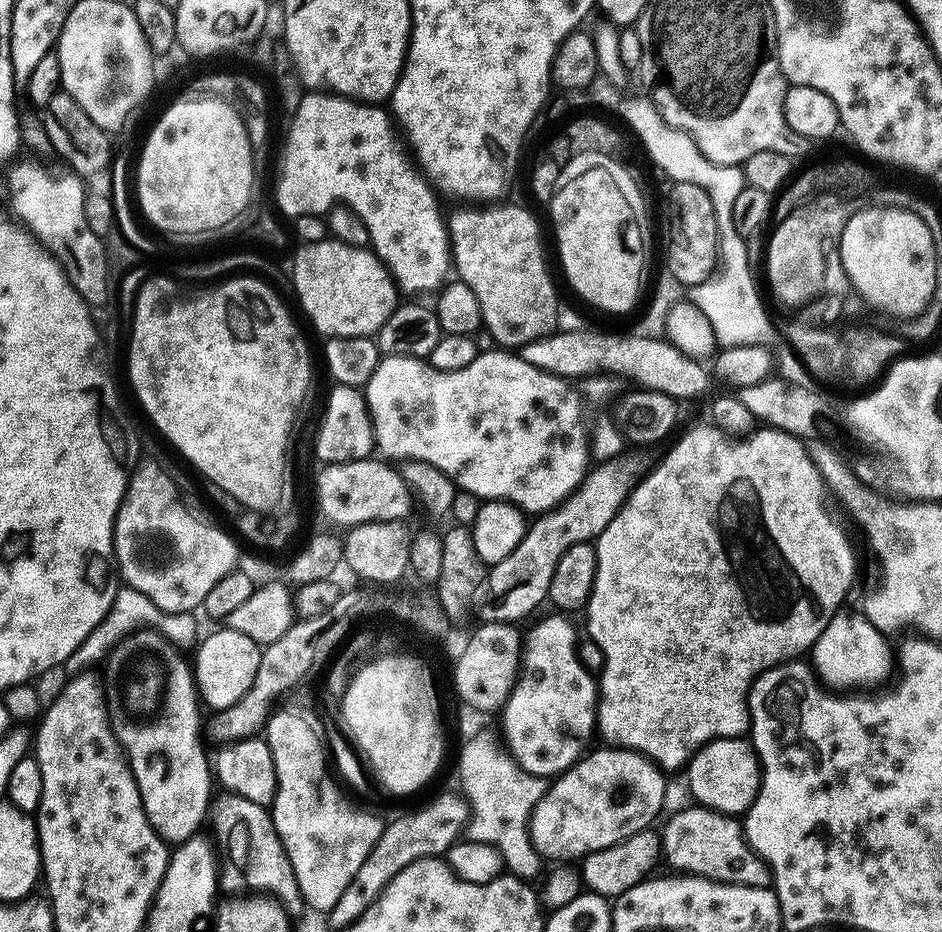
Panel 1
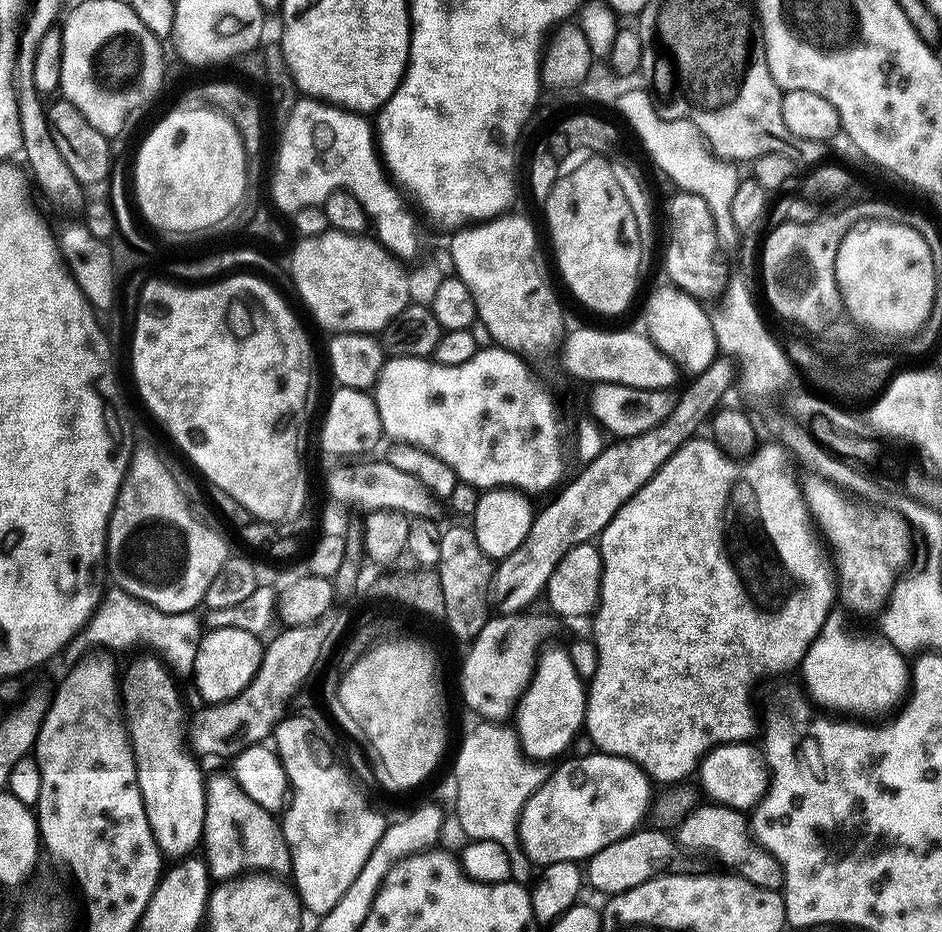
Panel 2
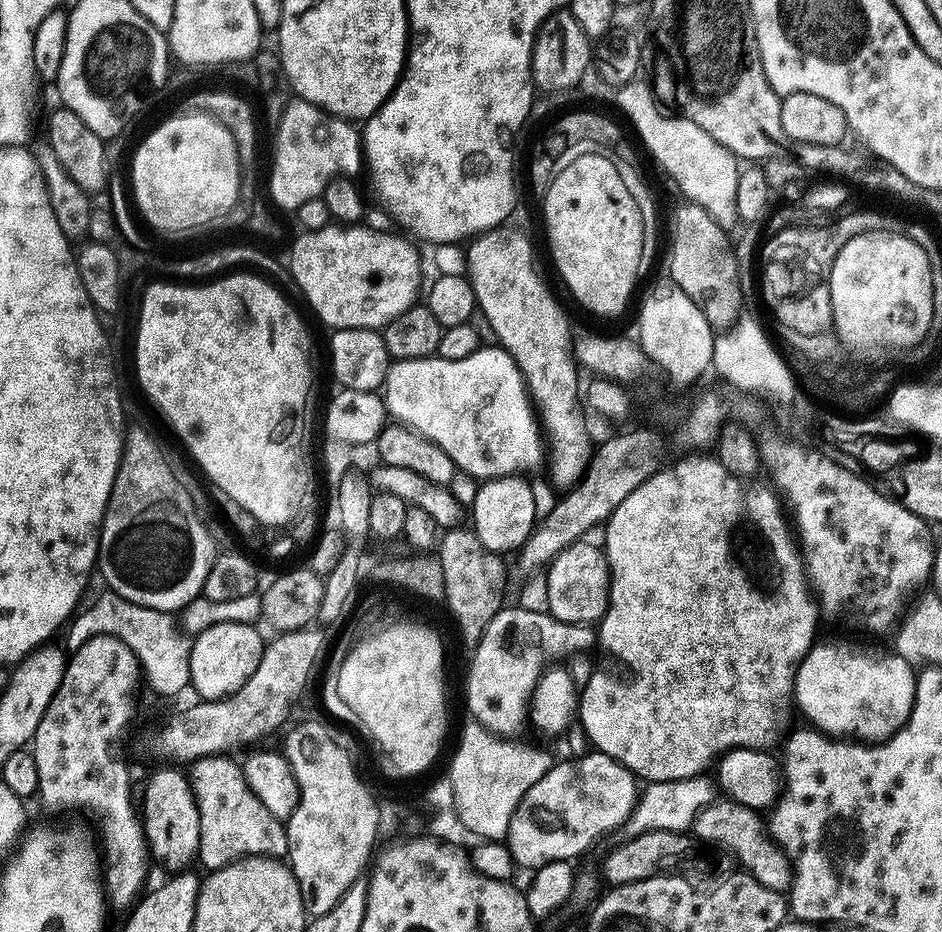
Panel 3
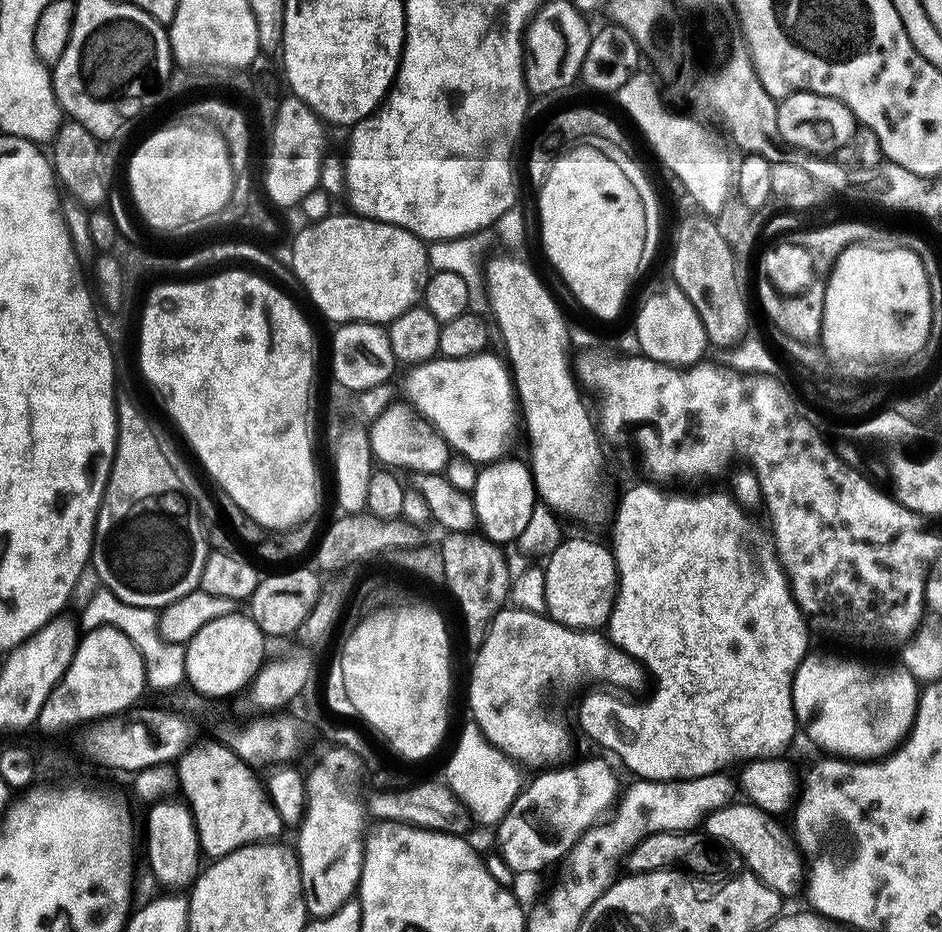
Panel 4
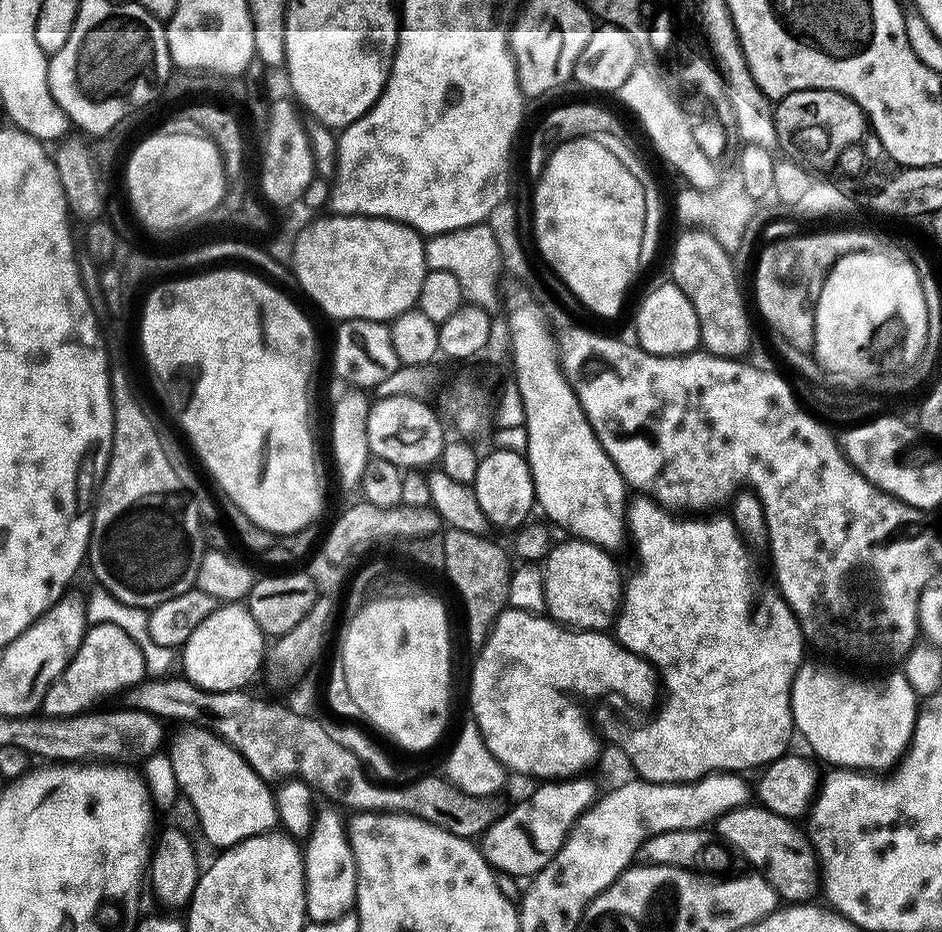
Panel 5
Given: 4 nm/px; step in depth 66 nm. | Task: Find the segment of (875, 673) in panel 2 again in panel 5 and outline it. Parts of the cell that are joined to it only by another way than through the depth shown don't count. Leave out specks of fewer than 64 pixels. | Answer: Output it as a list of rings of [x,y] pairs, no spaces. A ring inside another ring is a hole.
[[[811,662],[800,665],[792,683],[792,723],[813,752],[830,766],[883,772],[893,769],[911,743],[918,697],[902,672],[879,680],[878,686],[854,678],[817,672]]]

